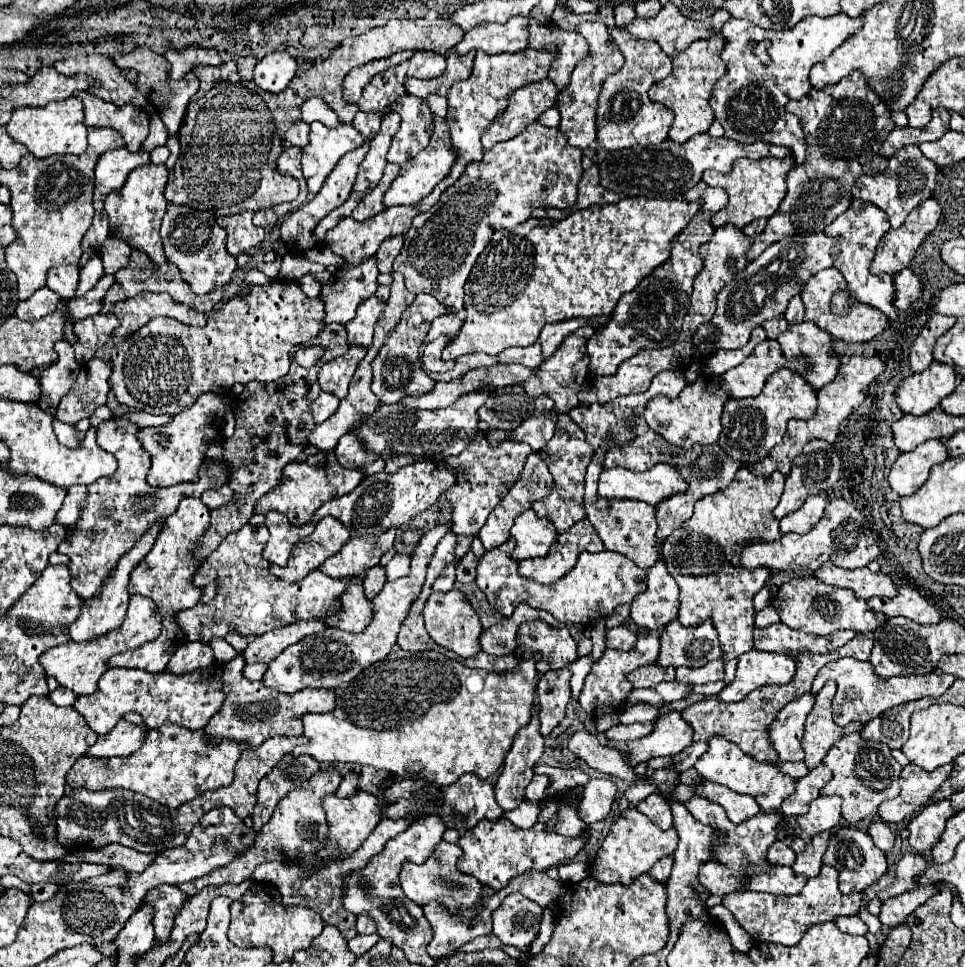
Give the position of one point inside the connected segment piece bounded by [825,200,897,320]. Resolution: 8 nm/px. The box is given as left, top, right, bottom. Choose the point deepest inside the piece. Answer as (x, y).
(859, 233)

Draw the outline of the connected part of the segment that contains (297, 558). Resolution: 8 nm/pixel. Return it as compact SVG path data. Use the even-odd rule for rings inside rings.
M325 516L315 526L313 534L303 538L303 542L295 544L295 550L291 552L291 558L285 568L271 564L269 570L285 582L299 582L311 570L319 568L329 556L337 554L349 538L349 530L339 520Z

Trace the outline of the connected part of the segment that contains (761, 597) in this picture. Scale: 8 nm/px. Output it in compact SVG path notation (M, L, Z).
M763 587L754 598L755 612L759 612L764 607L771 605L770 591L767 587Z

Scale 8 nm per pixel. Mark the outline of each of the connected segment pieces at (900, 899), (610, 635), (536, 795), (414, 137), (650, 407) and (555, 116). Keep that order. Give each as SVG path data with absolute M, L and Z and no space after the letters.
M927 886L927 888L917 888L917 890L885 900L881 906L881 914L879 914L881 924L891 926L891 928L901 926L907 920L907 916L911 916L917 910L917 906L921 906L925 900L937 894L937 890L939 886Z
M625 624L611 628L607 632L607 648L619 648L619 650L629 650L637 642L637 634L627 628Z
M535 774L531 784L525 788L525 800L529 800L529 802L543 802L547 784L549 784L549 778L545 774Z
M409 94L397 98L391 104L391 112L397 112L401 116L401 126L391 142L387 160L403 166L409 158L427 148L433 136L433 116L427 100Z
M699 376L699 380L695 384L687 384L675 400L653 398L647 404L645 420L651 430L661 434L673 446L689 450L695 444L715 444L721 434L721 410L727 400L729 396L717 388L717 378Z
M557 106L545 110L545 112L539 116L539 122L541 122L543 126L559 126L559 122L561 122L561 114L559 114Z

